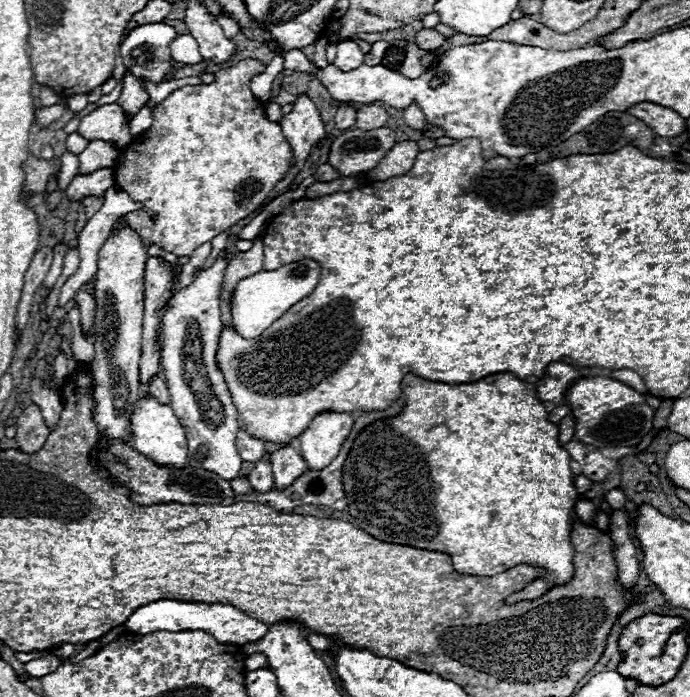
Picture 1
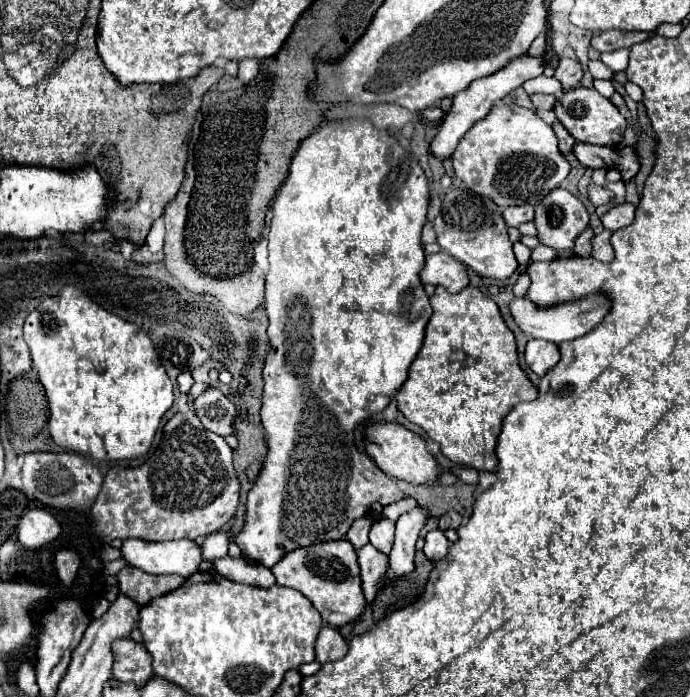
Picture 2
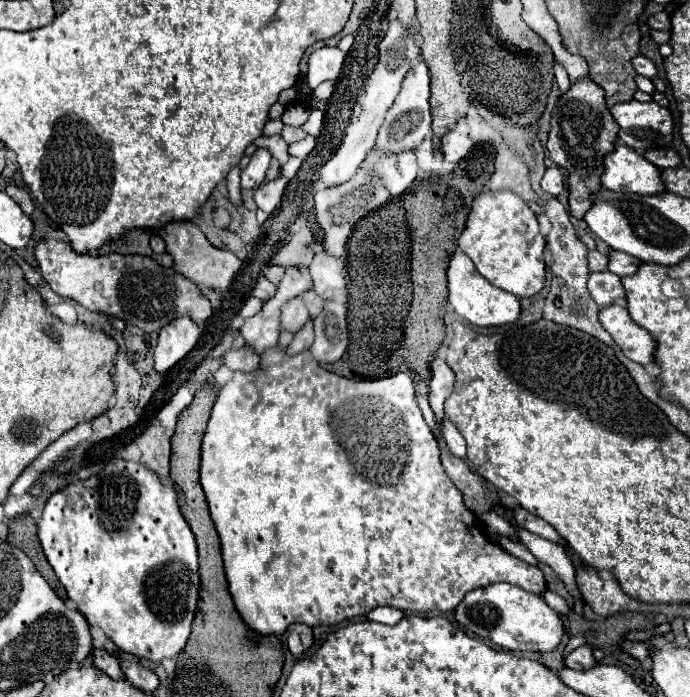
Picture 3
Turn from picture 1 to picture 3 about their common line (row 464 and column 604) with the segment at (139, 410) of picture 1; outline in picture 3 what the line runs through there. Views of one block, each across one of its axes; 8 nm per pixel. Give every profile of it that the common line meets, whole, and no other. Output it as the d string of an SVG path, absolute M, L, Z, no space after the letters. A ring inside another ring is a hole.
M616 144L616 150L604 158L602 185L614 192L630 192L640 196L662 194L662 170L628 146Z

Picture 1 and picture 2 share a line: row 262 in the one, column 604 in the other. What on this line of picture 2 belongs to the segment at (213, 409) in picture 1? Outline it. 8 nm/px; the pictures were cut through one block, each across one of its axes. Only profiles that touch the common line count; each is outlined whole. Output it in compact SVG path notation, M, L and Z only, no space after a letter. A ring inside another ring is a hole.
M624 202L624 204L618 204L614 208L610 208L604 216L600 216L600 222L606 230L618 230L618 228L624 228L628 226L632 220L634 220L634 210L636 206L630 204L630 202Z

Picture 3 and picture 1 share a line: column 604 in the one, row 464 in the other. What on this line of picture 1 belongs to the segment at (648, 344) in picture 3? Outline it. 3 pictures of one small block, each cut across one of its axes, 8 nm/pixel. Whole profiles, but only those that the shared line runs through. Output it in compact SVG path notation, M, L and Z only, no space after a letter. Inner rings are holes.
M318 414L310 422L308 430L300 436L300 454L308 468L322 470L328 466L338 456L342 442L348 438L352 426L354 418L350 414Z

